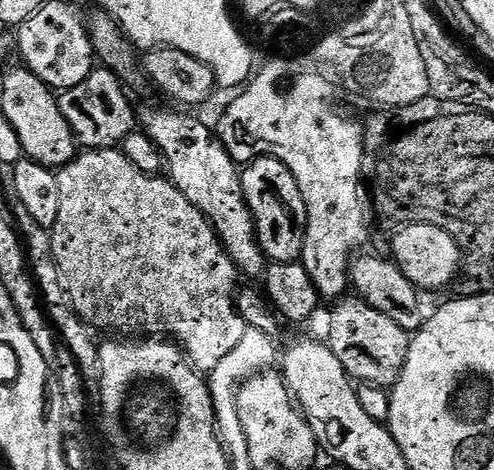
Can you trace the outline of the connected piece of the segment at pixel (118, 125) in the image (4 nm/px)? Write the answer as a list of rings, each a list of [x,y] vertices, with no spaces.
[[[91,71],[81,85],[73,85],[73,89],[62,92],[58,101],[61,113],[65,121],[69,121],[69,129],[80,148],[115,149],[136,130],[137,111],[131,108],[132,96],[112,71]]]

